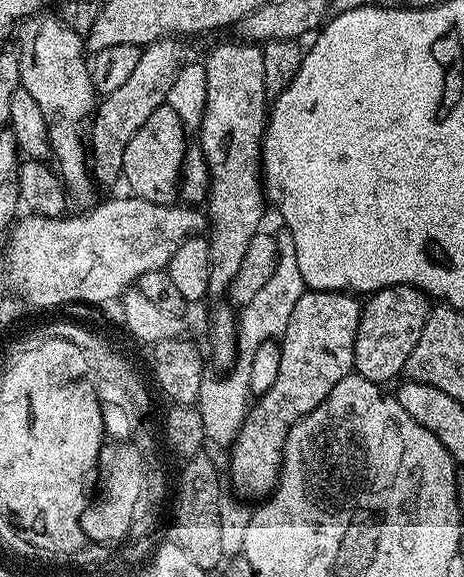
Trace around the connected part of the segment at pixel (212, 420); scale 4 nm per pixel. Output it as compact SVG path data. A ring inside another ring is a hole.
M282 230L277 233L277 238L278 261L276 270L272 270L272 278L268 278L268 282L264 282L263 288L253 296L252 302L241 305L237 313L238 354L232 367L223 375L227 376L215 388L204 386L198 395L196 407L204 422L206 440L223 450L233 445L252 404L252 393L248 382L252 354L256 354L256 350L260 350L264 342L277 341L281 337L283 330L288 326L288 318L292 318L292 310L296 302L300 302L302 295L308 291L304 278L300 274L300 262L296 262L293 236Z

